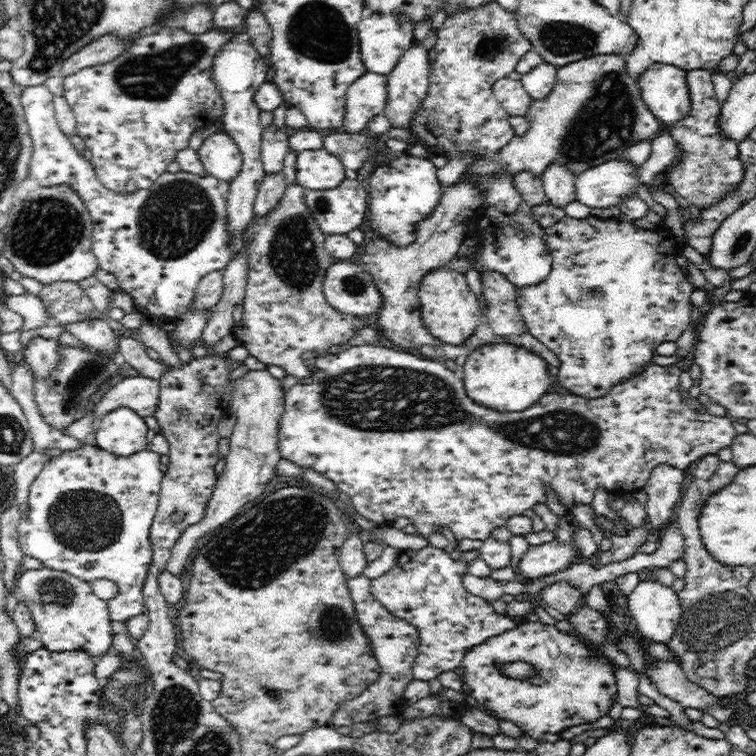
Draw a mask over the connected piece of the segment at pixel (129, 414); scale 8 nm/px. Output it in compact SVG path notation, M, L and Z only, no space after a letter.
M120 406L101 418L94 445L117 456L130 456L146 448L148 425L134 409Z

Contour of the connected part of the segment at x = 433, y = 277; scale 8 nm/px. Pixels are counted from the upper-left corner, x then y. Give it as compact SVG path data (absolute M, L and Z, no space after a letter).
M450 265L428 271L419 286L421 314L428 331L452 345L463 343L476 330L476 326L486 321L484 310L478 305L478 298L466 283L466 276L455 271Z

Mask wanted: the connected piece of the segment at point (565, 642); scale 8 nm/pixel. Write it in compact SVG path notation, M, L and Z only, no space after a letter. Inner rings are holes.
M583 601L576 610L570 614L570 616L566 616L566 619L570 622L570 625L574 627L574 630L578 632L578 635L575 635L574 633L566 633L562 632L559 629L556 628L556 626L553 625L544 625L539 620L536 622L523 622L520 623L516 628L506 631L505 633L499 634L498 636L493 636L490 638L487 638L482 644L473 646L471 649L468 649L465 652L464 658L461 662L461 667L464 668L464 673L461 674L462 680L463 680L463 694L470 696L472 700L476 700L480 706L484 706L484 710L490 714L492 718L501 718L504 720L510 720L510 722L514 722L516 726L519 726L524 734L531 736L535 740L539 740L542 738L543 734L546 734L546 732L550 732L550 734L560 734L567 728L570 728L571 726L578 726L578 724L584 724L584 723L590 723L598 720L599 718L602 718L602 716L608 715L608 712L610 710L611 704L616 701L617 698L617 686L616 686L616 677L614 676L614 664L611 664L609 660L607 660L607 657L604 656L604 658L598 658L596 656L595 652L590 652L589 650L586 650L586 646L598 646L596 642L606 642L607 637L609 633L611 632L609 628L607 628L607 618L604 618L600 614L600 612L596 612L596 610L592 610L588 605L586 605L586 602ZM510 661L528 661L534 665L534 669L536 669L536 676L534 678L526 678L526 680L516 680L513 678L510 678L509 676L504 676L498 669L497 666L500 663L509 663Z

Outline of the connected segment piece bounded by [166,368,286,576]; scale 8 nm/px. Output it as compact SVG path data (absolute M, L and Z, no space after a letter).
M266 368L248 371L233 383L230 408L236 418L236 423L229 437L229 453L225 456L226 464L222 474L218 475L216 488L206 506L204 517L192 523L192 526L188 526L172 548L166 569L173 576L180 576L184 568L190 564L194 550L198 546L198 540L218 530L222 524L230 522L232 518L236 518L242 507L256 500L277 476L276 466L281 459L277 436L279 422L284 412L286 392L281 388L280 381L272 377Z

